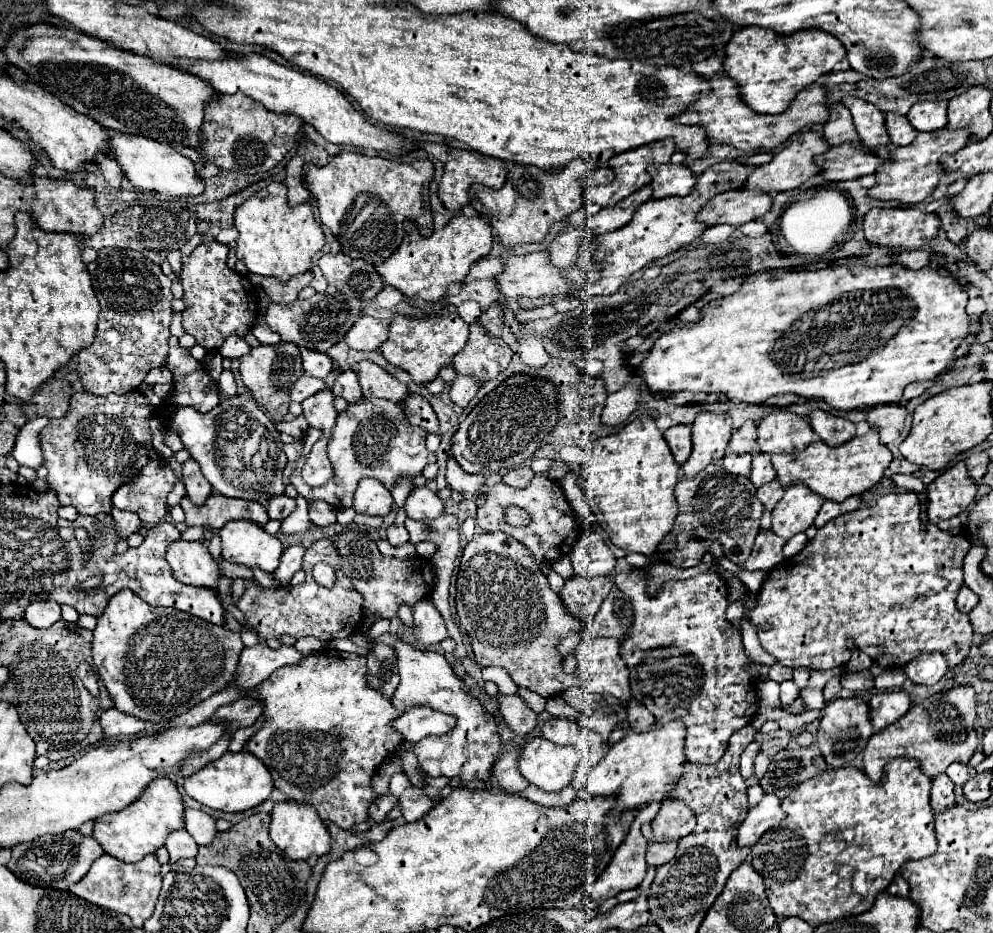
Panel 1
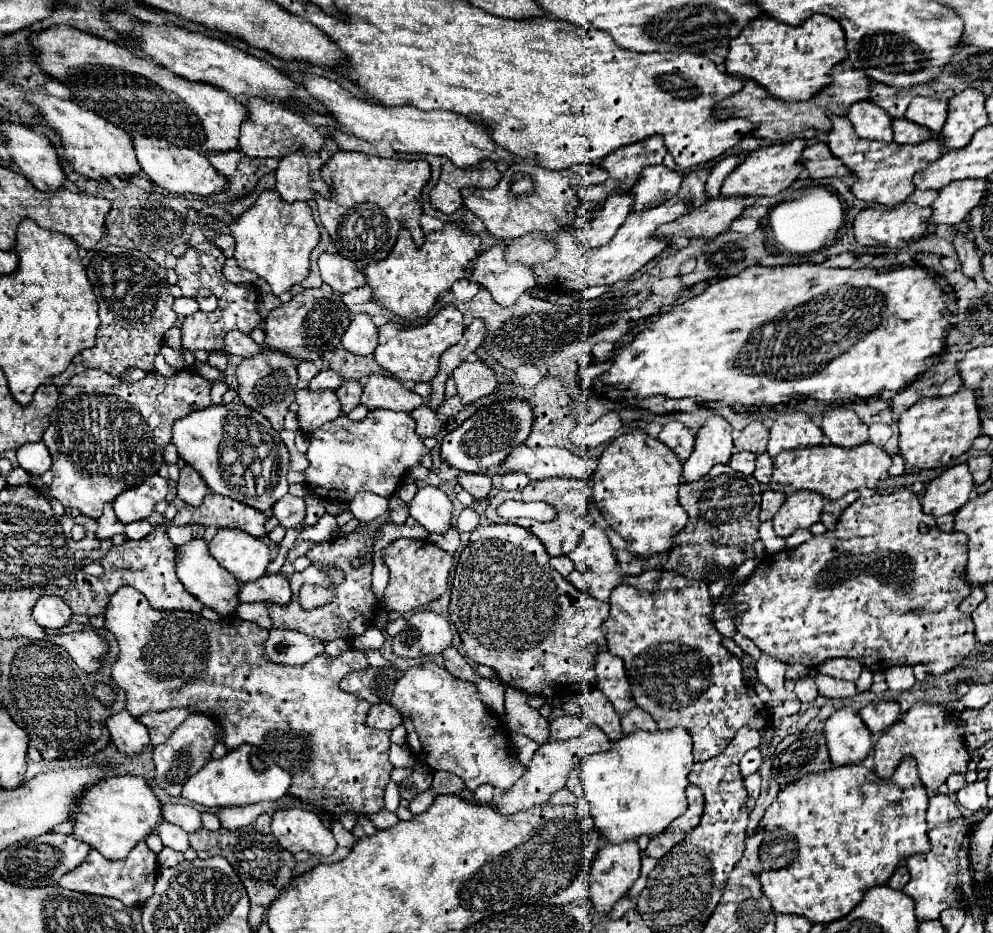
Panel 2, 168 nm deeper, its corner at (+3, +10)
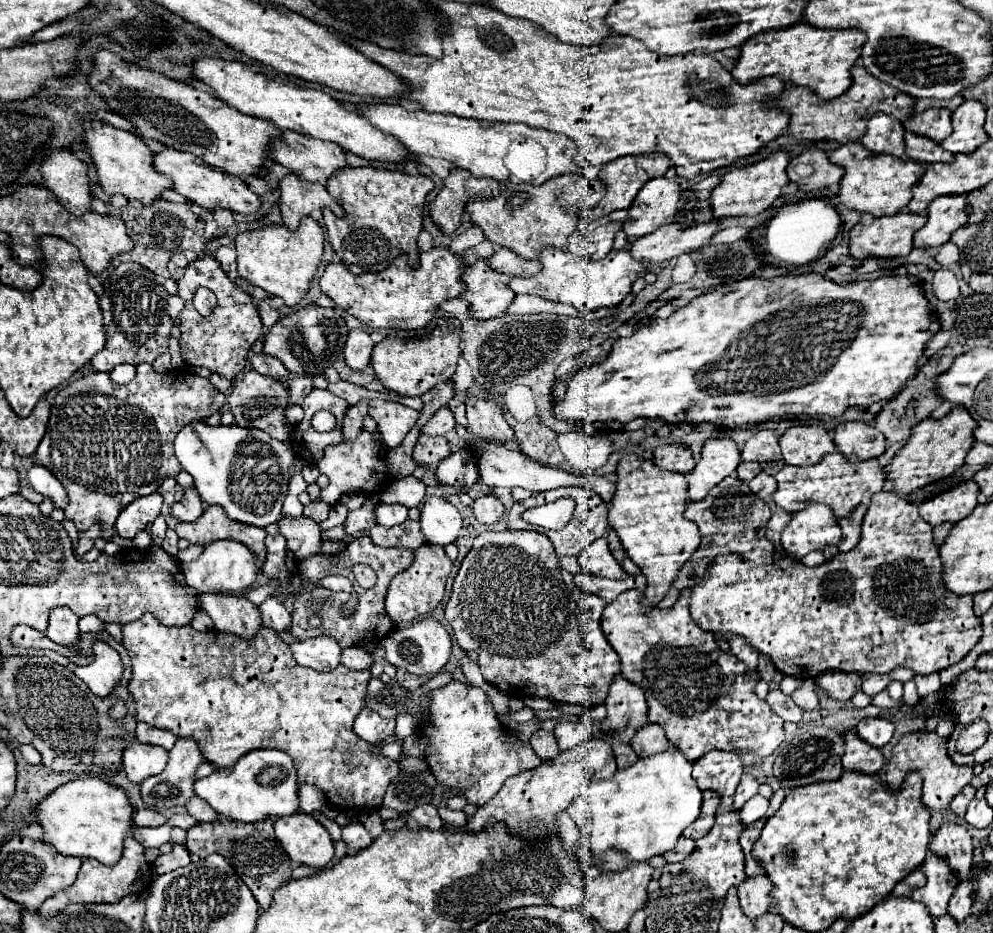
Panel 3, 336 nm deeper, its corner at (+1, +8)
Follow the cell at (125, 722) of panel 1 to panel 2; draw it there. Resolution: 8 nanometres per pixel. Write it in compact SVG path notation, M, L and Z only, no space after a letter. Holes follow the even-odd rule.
M128 711L112 715L106 721L106 727L108 727L118 751L124 753L126 757L136 757L150 745L148 729L144 725L140 725L140 721L136 717L132 717Z

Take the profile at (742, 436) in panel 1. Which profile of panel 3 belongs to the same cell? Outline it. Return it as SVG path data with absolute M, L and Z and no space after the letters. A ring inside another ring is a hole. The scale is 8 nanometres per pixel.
M762 429L756 435L752 435L742 449L742 459L760 463L760 467L770 475L780 471L780 467L784 465L784 459L782 459L774 431Z

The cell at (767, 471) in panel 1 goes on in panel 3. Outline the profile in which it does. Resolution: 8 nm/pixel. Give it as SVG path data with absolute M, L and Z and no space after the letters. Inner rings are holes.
M760 471L748 485L750 485L752 493L760 495L762 499L768 497L768 495L772 495L776 491L776 479L772 475L766 475L766 471Z

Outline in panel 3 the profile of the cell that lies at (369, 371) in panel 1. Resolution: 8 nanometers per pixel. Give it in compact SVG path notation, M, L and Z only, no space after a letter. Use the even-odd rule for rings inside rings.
M384 391L388 395L386 401L374 399L370 401L370 417L378 423L378 429L382 433L382 439L388 447L398 447L410 427L418 421L420 411L414 411L406 405L398 403L398 395L392 391Z

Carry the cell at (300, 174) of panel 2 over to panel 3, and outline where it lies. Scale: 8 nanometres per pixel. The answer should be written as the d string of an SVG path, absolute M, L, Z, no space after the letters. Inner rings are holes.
M288 173L280 185L280 211L288 229L296 229L304 215L310 215L316 209L330 207L338 217L344 213L342 205L328 195L322 183L310 183L296 173Z

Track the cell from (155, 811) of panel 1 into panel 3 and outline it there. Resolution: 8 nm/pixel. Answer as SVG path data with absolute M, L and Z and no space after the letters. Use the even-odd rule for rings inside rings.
M82 777L54 789L36 811L44 827L44 841L54 845L58 853L98 859L104 865L114 865L122 857L124 837L134 831L134 807L126 791L98 777Z

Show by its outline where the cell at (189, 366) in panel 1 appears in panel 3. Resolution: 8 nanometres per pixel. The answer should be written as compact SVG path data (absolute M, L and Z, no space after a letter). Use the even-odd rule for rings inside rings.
M138 365L134 381L118 385L110 379L110 373L88 373L82 379L68 383L58 391L50 411L48 431L40 441L34 459L50 469L68 493L68 505L64 509L66 519L72 519L80 531L86 531L94 523L102 523L104 531L114 531L118 513L134 499L154 493L166 477L180 473L180 463L174 455L174 435L192 421L204 421L224 405L224 393L220 393L206 377L198 377L188 371L156 373L152 365Z

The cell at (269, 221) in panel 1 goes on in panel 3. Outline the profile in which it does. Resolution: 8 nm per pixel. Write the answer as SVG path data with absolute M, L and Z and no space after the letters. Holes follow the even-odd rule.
M304 217L304 221L300 221L298 229L294 231L276 223L262 229L244 231L236 237L238 275L248 279L252 285L262 287L270 295L282 297L286 305L296 305L304 299L316 275L318 263L322 259L322 243L322 227L312 217Z

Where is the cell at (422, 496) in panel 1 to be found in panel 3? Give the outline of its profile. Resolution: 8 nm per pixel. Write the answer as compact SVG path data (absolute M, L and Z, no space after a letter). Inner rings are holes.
M428 497L420 507L420 529L428 543L444 547L458 539L462 517L450 501L442 497Z

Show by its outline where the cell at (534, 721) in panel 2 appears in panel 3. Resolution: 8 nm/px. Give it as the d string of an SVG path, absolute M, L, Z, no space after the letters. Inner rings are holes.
M538 729L536 733L532 733L530 737L530 745L532 749L536 751L536 755L540 759L552 759L560 753L558 745L556 745L556 737L552 731L544 731L544 729Z

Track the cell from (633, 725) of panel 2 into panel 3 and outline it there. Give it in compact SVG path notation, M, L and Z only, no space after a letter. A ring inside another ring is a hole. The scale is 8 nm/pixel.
M646 723L646 727L640 727L634 733L634 739L630 741L630 745L640 757L648 757L648 755L666 751L670 747L670 741L666 739L662 727L658 727L656 723Z

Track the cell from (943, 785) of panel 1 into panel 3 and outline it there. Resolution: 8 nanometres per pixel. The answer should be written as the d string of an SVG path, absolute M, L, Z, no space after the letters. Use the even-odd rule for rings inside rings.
M950 821L942 823L942 827L930 837L930 851L946 857L958 877L966 879L972 867L974 839L964 825L956 825Z

